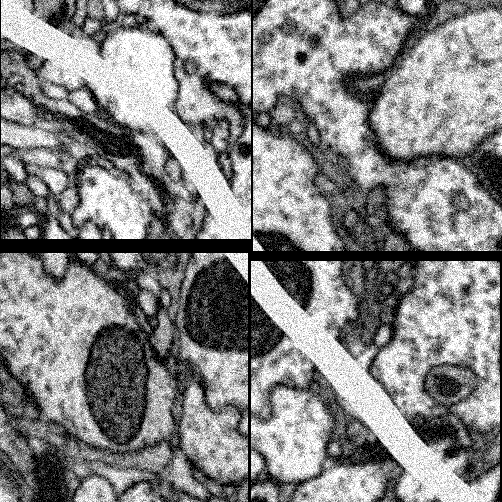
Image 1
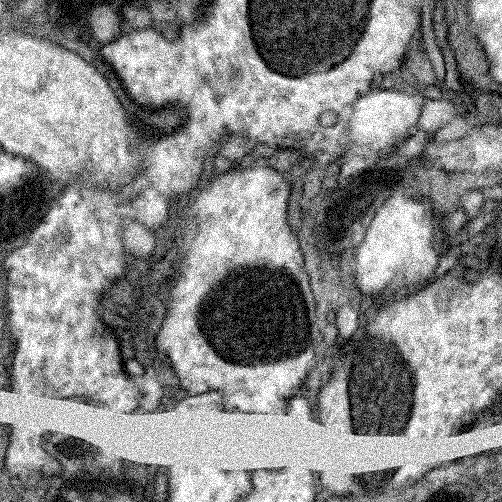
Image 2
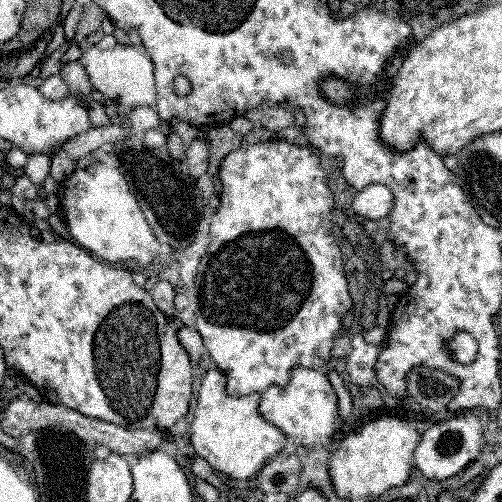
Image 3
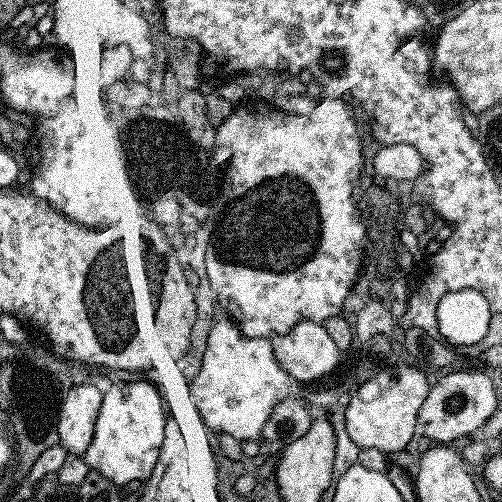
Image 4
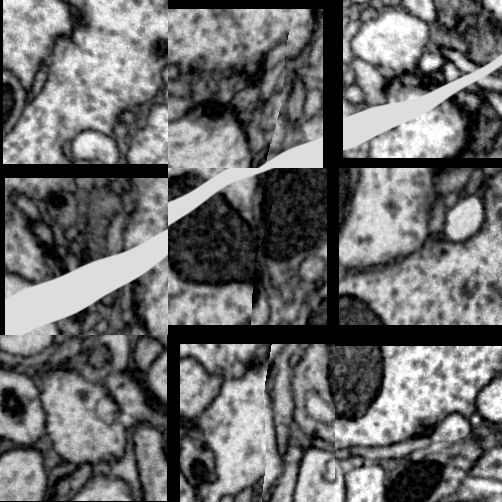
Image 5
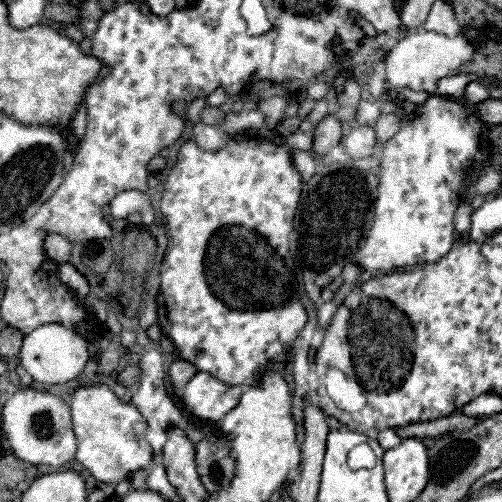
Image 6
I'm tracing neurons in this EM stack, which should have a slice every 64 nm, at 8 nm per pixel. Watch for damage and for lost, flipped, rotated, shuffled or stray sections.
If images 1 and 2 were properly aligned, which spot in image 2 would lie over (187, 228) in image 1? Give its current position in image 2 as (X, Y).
(313, 246)

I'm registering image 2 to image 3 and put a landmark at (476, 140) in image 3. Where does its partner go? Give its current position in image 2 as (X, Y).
(33, 160)

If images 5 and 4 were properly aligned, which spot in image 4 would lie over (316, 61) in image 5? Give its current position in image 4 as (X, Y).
(153, 29)

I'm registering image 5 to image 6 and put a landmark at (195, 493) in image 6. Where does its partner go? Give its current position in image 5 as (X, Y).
(161, 474)

